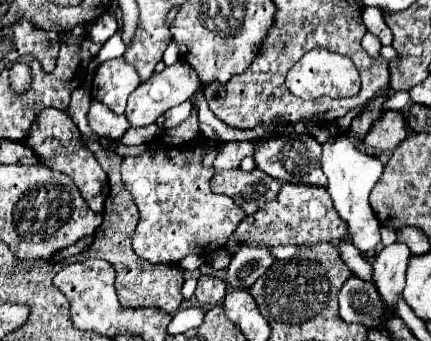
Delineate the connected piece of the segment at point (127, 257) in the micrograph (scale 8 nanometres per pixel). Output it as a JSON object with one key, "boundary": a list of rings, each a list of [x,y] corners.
{"boundary":[[[77,88],[71,96],[71,104],[67,108],[67,114],[71,116],[71,120],[75,122],[75,126],[79,128],[79,132],[83,134],[83,142],[85,146],[89,146],[89,150],[95,154],[95,158],[99,160],[99,164],[103,166],[103,170],[109,176],[109,196],[105,200],[105,208],[103,208],[103,224],[95,230],[93,238],[95,242],[91,244],[91,250],[101,250],[101,258],[103,260],[111,260],[111,266],[117,272],[115,278],[115,290],[119,296],[121,306],[127,308],[161,308],[167,310],[169,314],[177,312],[181,308],[183,296],[181,296],[181,286],[183,286],[183,270],[175,264],[151,264],[143,258],[139,258],[133,250],[133,232],[137,228],[139,222],[139,210],[135,206],[135,200],[131,198],[131,194],[127,192],[127,188],[121,182],[121,156],[117,156],[115,152],[109,152],[107,148],[103,148],[99,144],[99,136],[87,126],[87,110],[89,110],[89,102],[91,102],[91,94],[87,88]]]}

